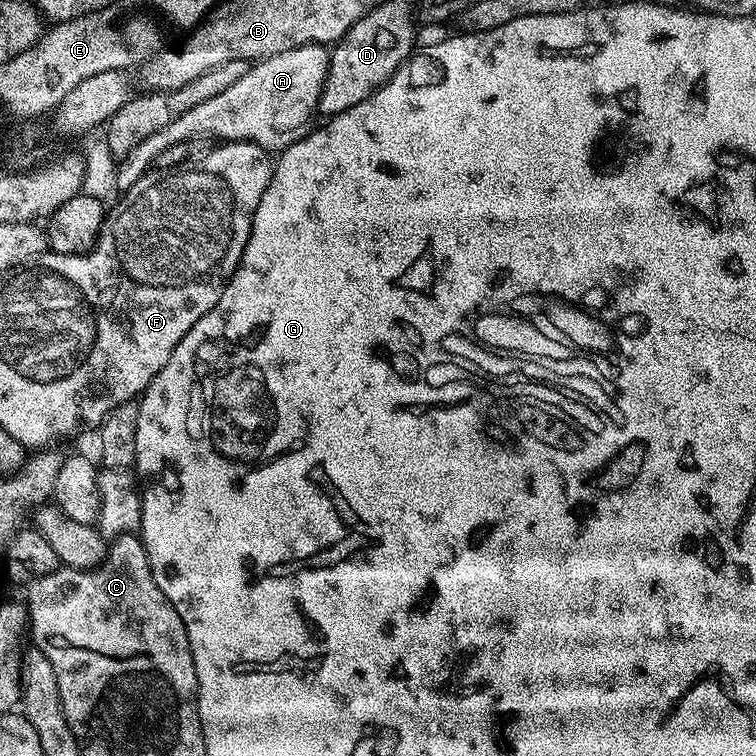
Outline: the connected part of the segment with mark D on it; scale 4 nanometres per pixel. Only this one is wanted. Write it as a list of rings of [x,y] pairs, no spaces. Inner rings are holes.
[[[382,2],[358,18],[358,22],[354,22],[354,26],[350,26],[346,35],[331,49],[328,77],[324,83],[324,92],[320,95],[319,115],[331,118],[339,112],[350,110],[350,106],[358,106],[358,102],[370,98],[372,92],[377,92],[412,55],[412,43],[416,40],[415,23],[413,5],[411,8],[408,4],[388,2]]]

